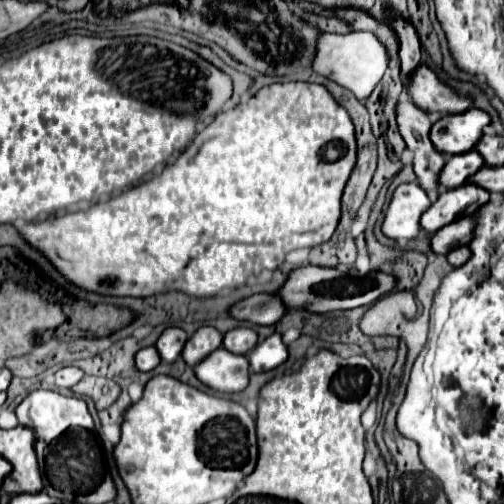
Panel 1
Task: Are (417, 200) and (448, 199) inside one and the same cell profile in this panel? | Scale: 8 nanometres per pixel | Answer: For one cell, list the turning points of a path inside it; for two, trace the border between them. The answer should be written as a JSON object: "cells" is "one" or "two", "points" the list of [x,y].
{"cells":"two","points":[[423,233],[420,225],[420,219],[421,216],[425,213],[425,210],[428,210],[429,206],[431,206],[432,204]]}

